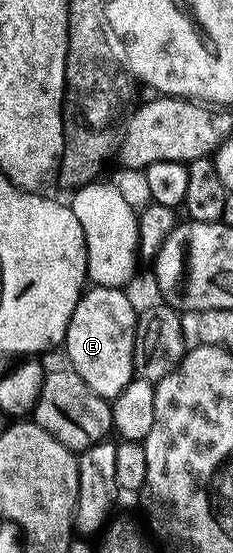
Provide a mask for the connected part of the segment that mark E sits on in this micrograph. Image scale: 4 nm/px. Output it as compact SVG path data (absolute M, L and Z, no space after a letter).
M94 286L87 289L76 304L72 312L72 320L66 329L64 351L66 350L66 358L70 361L67 362L69 369L75 370L80 380L84 380L88 388L92 388L92 392L96 392L101 398L107 400L120 396L120 392L124 392L124 388L136 377L134 373L134 329L138 323L139 311L134 310L126 293L125 289L117 290L107 286Z

